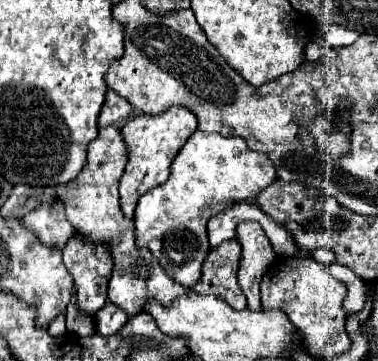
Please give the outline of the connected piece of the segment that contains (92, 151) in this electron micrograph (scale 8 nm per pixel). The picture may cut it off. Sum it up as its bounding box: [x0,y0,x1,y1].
[57,127,187,315]

